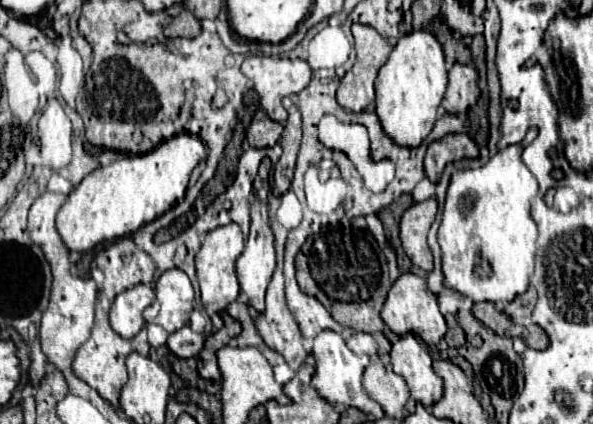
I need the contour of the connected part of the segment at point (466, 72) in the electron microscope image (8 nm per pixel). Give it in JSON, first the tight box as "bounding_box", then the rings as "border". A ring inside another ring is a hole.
{"bounding_box":[442,63,478,115],"border":[[[454,63],[448,71],[448,89],[442,99],[442,107],[454,115],[468,111],[478,99],[476,79],[478,75],[472,65]]]}

